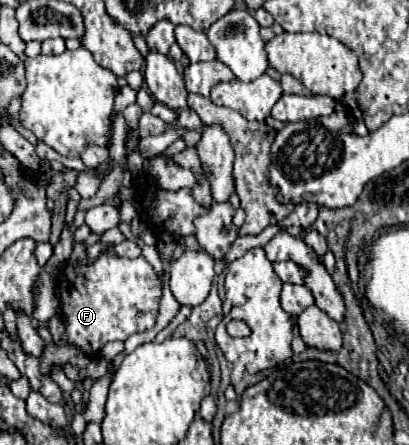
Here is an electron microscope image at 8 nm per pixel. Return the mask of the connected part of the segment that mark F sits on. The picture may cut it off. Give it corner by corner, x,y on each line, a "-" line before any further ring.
76,245
70,259
76,259
78,267
66,265
58,287
68,341
72,345
82,349
90,359
96,359
104,343
116,339
126,341
132,333
154,327
164,277
158,275
142,255
140,259
118,259
114,255
100,253
96,263
88,265
86,247

